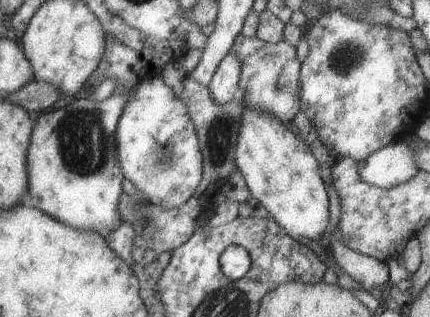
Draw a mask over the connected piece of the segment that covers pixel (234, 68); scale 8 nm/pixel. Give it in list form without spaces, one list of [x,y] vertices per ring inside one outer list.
[[[229,51],[223,57],[223,61],[217,65],[217,71],[208,86],[215,103],[225,105],[238,97],[241,71],[241,59],[237,57],[237,53]]]

